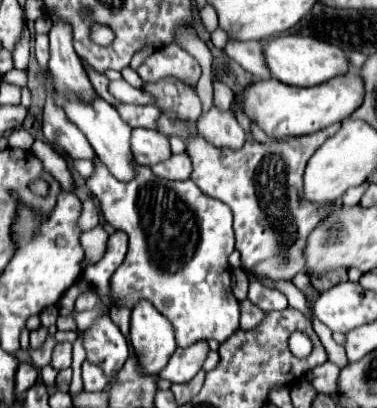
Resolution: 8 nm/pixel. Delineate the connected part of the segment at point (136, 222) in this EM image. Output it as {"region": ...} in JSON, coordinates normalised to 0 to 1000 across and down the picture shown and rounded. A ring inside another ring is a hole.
{"region":[[[249,390],[249,424],[228,439],[228,458],[265,493],[276,537],[329,566],[345,581],[345,610],[329,645],[297,674],[297,713],[318,718],[318,733],[334,733],[329,748],[355,752],[361,738],[403,738],[462,797],[472,850],[504,850],[509,841],[541,831],[573,831],[589,841],[615,816],[637,806],[637,743],[615,723],[610,703],[610,645],[605,630],[621,615],[621,566],[615,566],[615,517],[605,502],[562,488],[531,468],[531,458],[493,444],[440,444],[403,424],[398,409],[361,404],[355,439],[324,449],[313,444],[286,409]]]}

